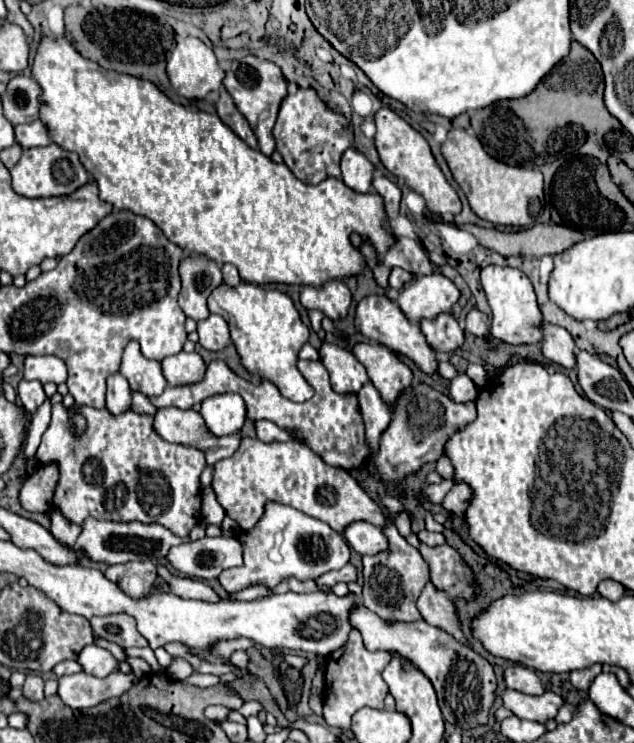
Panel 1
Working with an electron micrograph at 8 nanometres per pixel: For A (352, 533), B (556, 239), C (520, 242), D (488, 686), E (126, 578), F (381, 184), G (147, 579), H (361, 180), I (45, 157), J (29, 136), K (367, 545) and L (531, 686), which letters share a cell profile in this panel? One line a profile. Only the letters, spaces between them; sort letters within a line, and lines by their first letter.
A K
B C
D
E G
F
H
I
J
L

